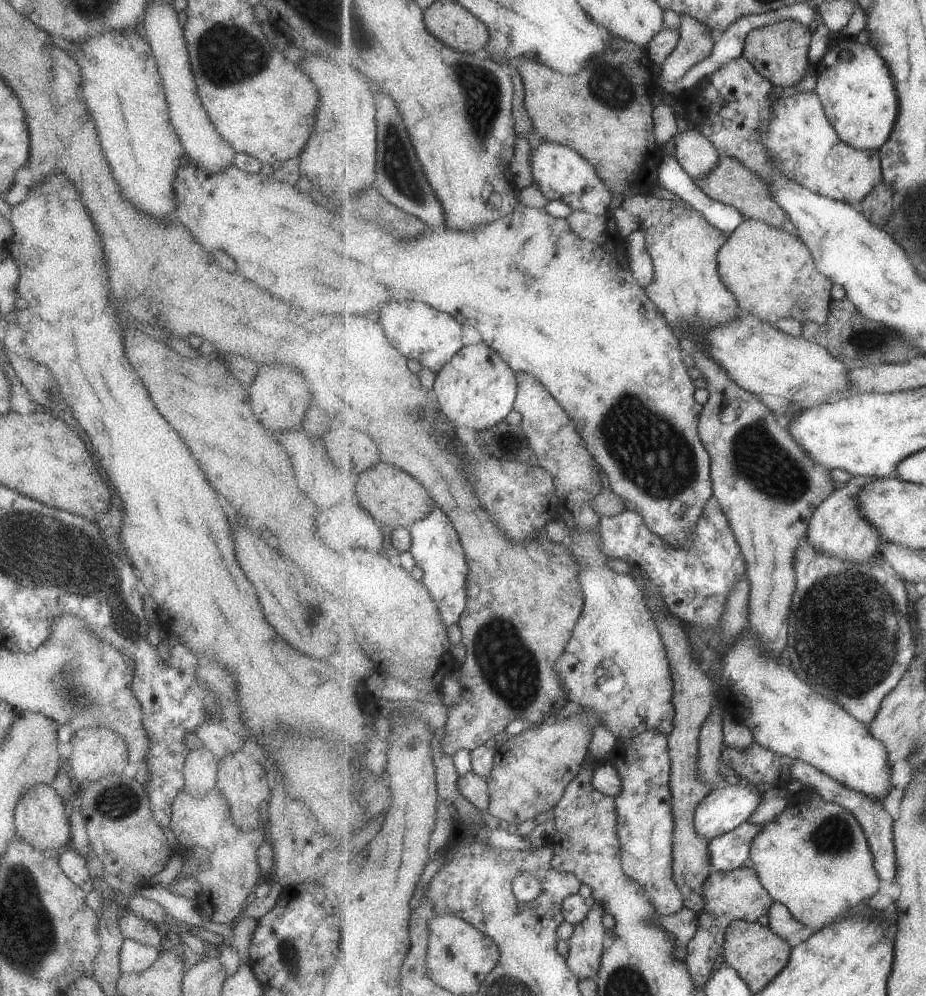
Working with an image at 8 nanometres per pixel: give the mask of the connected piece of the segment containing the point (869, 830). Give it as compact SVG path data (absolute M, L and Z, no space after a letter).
M795 762L795 764L791 766L791 775L791 780L794 782L801 782L811 788L817 788L819 794L821 794L825 800L849 809L849 812L852 812L857 817L857 820L860 820L872 848L877 872L880 873L882 880L895 882L895 878L898 877L898 861L896 858L894 834L896 820L892 818L892 814L889 814L889 811L885 809L885 804L883 806L881 800L873 800L873 798L865 796L863 792L855 792L855 790L843 786L839 780L831 778L831 776L821 772L821 770L817 770L815 766L807 762Z

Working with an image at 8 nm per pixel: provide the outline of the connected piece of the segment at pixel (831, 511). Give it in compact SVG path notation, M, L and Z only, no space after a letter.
M854 476L847 484L838 485L837 489L812 516L808 530L808 539L817 550L829 554L829 556L841 558L845 562L857 564L871 563L871 558L881 552L883 538L879 536L877 528L867 522L867 518L861 512L859 506L859 494L861 490L871 482L870 476Z

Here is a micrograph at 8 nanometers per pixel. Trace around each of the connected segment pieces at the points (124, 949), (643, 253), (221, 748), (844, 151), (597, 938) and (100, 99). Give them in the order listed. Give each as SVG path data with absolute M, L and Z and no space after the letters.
M124 938L119 950L119 968L121 973L143 972L160 953L160 949L145 946L131 938Z
M642 229L627 237L627 257L632 274L645 289L653 284L656 268L653 257L647 250L646 236Z
M203 722L201 726L197 726L195 734L201 740L203 748L209 750L217 759L237 752L246 740L243 735L225 728L222 722Z
M796 92L790 97L785 93L777 102L773 116L765 122L762 133L768 156L772 158L772 166L777 168L777 172L783 172L805 188L833 200L847 204L861 202L884 181L881 153L847 144L833 128L825 105L816 92Z
M591 899L592 911L589 916L574 925L574 933L568 940L569 968L579 978L597 979L602 965L605 946L605 930L608 927L609 916L599 901Z
M105 30L83 42L79 52L73 54L73 60L79 66L83 98L95 122L103 156L109 162L109 170L119 186L121 196L143 214L149 214L159 220L169 218L169 214L175 210L173 178L185 154L170 122L163 82L149 44L135 30L133 32Z

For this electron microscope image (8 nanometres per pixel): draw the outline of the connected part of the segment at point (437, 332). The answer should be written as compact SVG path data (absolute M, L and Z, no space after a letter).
M405 300L397 304L387 304L381 312L381 322L393 346L397 346L417 367L423 366L435 373L465 346L460 321L425 302Z

